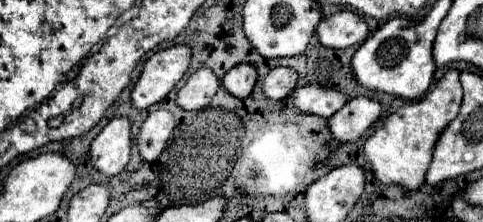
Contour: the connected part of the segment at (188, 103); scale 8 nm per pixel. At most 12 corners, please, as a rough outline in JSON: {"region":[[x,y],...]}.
{"region":[[202,67],[178,91],[176,105],[198,111],[212,101],[218,77]]}

